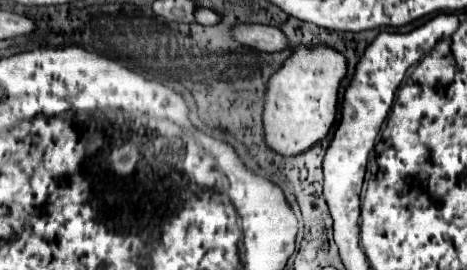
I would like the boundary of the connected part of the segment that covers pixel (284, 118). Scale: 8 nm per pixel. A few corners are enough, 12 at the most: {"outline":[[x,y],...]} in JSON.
{"outline":[[297,44],[269,78],[265,144],[299,156],[337,118],[347,58]]}

